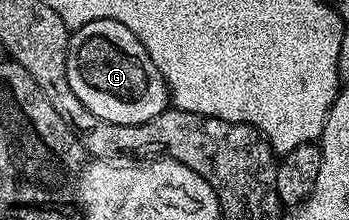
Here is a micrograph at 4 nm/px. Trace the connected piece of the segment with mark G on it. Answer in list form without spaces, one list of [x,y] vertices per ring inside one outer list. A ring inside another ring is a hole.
[[[114,20],[87,22],[70,35],[67,46],[67,82],[75,90],[79,102],[95,114],[116,124],[142,124],[170,107],[169,86],[159,74],[151,54],[143,50],[143,42]]]

